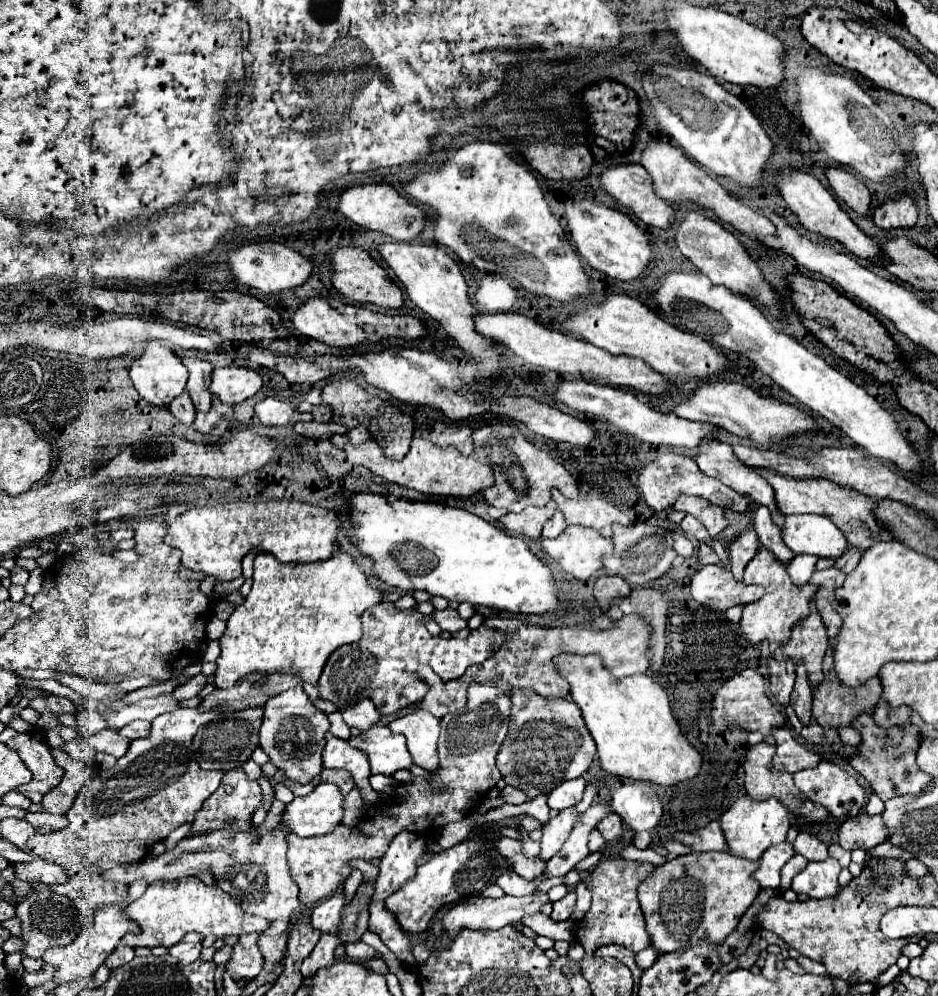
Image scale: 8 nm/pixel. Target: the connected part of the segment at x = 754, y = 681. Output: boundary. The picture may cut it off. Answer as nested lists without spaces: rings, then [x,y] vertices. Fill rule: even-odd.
[[[747,669],[737,673],[737,677],[731,677],[715,695],[713,699],[713,725],[717,731],[725,731],[729,725],[737,725],[747,731],[759,731],[763,735],[771,735],[775,727],[783,727],[785,715],[781,709],[775,707],[771,697],[767,695],[767,679],[757,673],[755,669]]]

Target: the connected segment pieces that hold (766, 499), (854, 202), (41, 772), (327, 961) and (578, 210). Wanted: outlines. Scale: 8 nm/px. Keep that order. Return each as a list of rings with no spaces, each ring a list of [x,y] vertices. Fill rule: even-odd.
[[[711,439],[709,449],[703,455],[695,457],[695,463],[707,477],[715,477],[723,485],[731,487],[733,491],[749,495],[753,501],[769,507],[775,523],[783,521],[783,515],[775,513],[775,501],[767,481],[763,481],[763,477],[759,477],[753,469],[743,465],[739,459],[735,459],[729,443]]]
[[[827,167],[825,177],[841,201],[845,201],[857,213],[867,213],[871,195],[861,179],[857,179],[843,167]]]
[[[31,729],[23,735],[13,737],[7,745],[19,753],[19,757],[25,761],[27,769],[33,773],[31,783],[17,787],[17,791],[47,793],[61,781],[63,769],[55,763],[53,755],[51,755],[51,745],[45,739],[45,733],[41,733],[39,729]]]
[[[331,933],[321,935],[321,939],[319,939],[319,943],[315,945],[315,949],[311,951],[311,955],[303,961],[301,973],[303,973],[305,977],[309,977],[309,975],[315,975],[317,969],[329,967],[329,965],[335,961],[335,959],[333,959],[333,951],[335,951],[339,945],[343,945],[343,941],[339,939],[339,935],[331,935]]]
[[[581,199],[569,201],[565,205],[565,217],[571,241],[575,243],[579,257],[585,259],[593,269],[605,273],[607,277],[631,281],[639,277],[645,271],[645,267],[653,261],[653,253],[649,249],[645,231],[641,231],[625,213]]]

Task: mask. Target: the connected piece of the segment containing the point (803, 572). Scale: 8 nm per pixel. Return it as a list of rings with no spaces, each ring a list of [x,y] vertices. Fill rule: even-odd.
[[[795,555],[791,559],[791,563],[787,563],[787,571],[793,579],[795,585],[805,585],[809,583],[813,571],[815,571],[815,563],[819,561],[819,557],[811,557],[811,555]]]

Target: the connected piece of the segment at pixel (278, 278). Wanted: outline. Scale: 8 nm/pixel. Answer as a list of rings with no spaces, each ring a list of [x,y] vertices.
[[[261,241],[261,243],[249,243],[249,245],[229,249],[227,267],[239,285],[255,287],[263,293],[277,293],[277,291],[293,289],[293,287],[305,283],[313,269],[313,263],[281,243]]]

